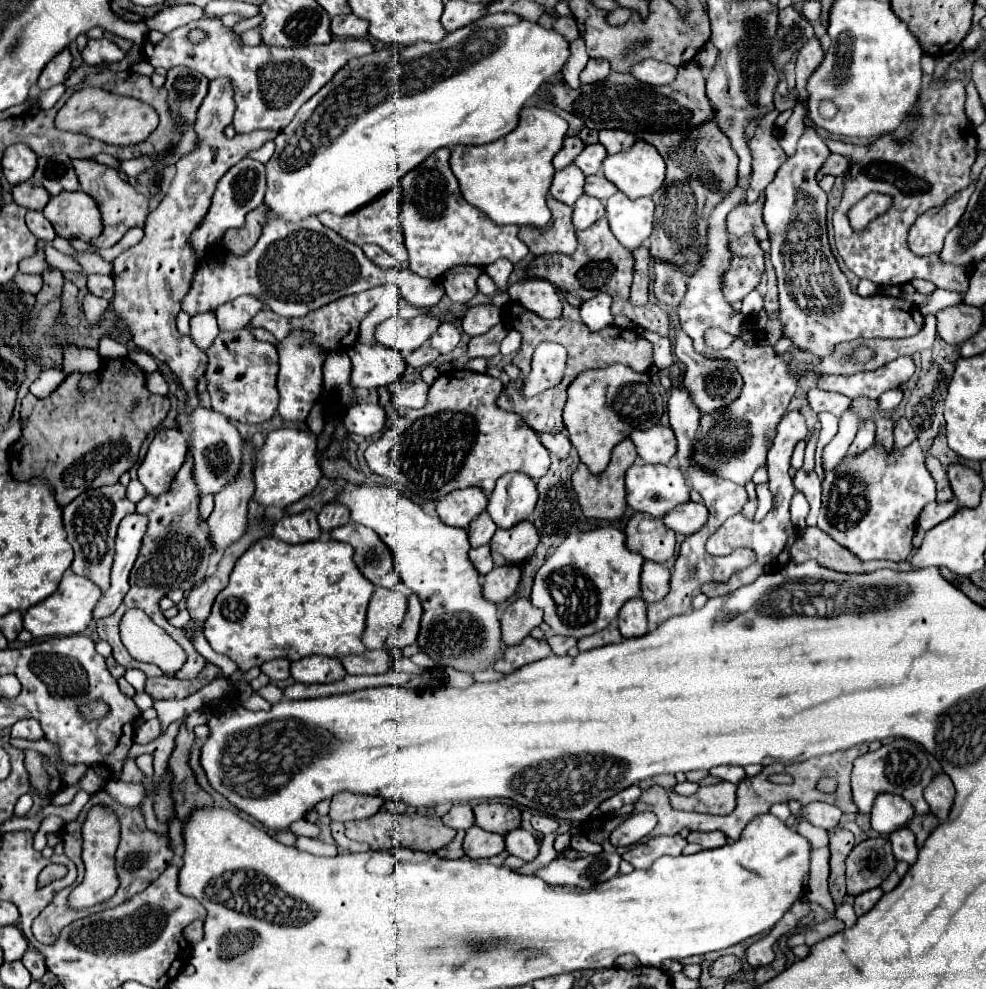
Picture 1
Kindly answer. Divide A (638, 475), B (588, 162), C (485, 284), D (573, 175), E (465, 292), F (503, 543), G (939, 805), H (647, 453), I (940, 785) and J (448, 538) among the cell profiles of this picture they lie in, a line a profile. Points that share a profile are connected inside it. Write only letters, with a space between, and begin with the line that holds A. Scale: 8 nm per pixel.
A
B
C
D
E
F
G I
H
J

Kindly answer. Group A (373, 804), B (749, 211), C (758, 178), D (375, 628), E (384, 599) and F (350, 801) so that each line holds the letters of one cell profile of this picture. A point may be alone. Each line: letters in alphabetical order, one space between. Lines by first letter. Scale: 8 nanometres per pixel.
A F
B
C
D E

